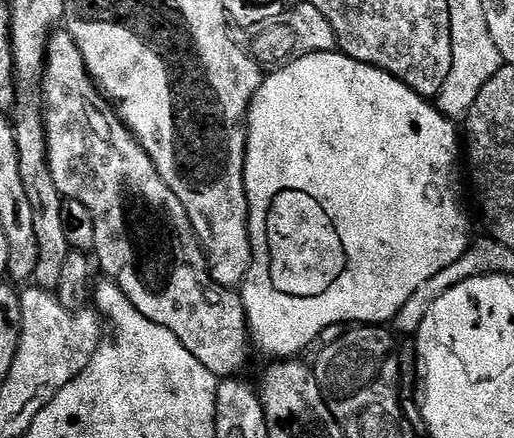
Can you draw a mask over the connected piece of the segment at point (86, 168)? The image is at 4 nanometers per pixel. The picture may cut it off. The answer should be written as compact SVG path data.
M68 32L54 33L49 40L43 79L43 109L49 141L49 167L51 176L55 176L55 188L59 188L62 199L79 200L79 204L91 212L95 224L93 250L98 264L105 269L104 277L112 279L147 320L173 332L203 368L218 376L240 375L251 355L249 322L245 319L245 305L241 303L240 293L221 286L210 276L205 251L193 233L179 196L171 192L163 176L159 176L151 156L147 156L137 137L121 121L120 113L89 77L83 56Z

